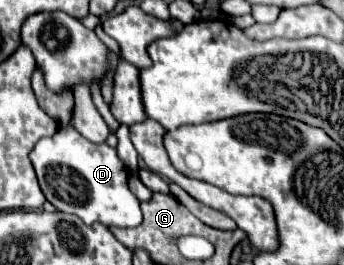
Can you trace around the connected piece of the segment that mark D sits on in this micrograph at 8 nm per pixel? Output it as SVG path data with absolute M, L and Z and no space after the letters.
M73 126L59 130L49 138L41 138L29 154L37 172L45 198L59 210L79 216L85 224L101 222L105 226L133 228L141 224L141 208L137 196L129 190L129 172L117 150L107 144L93 144Z

